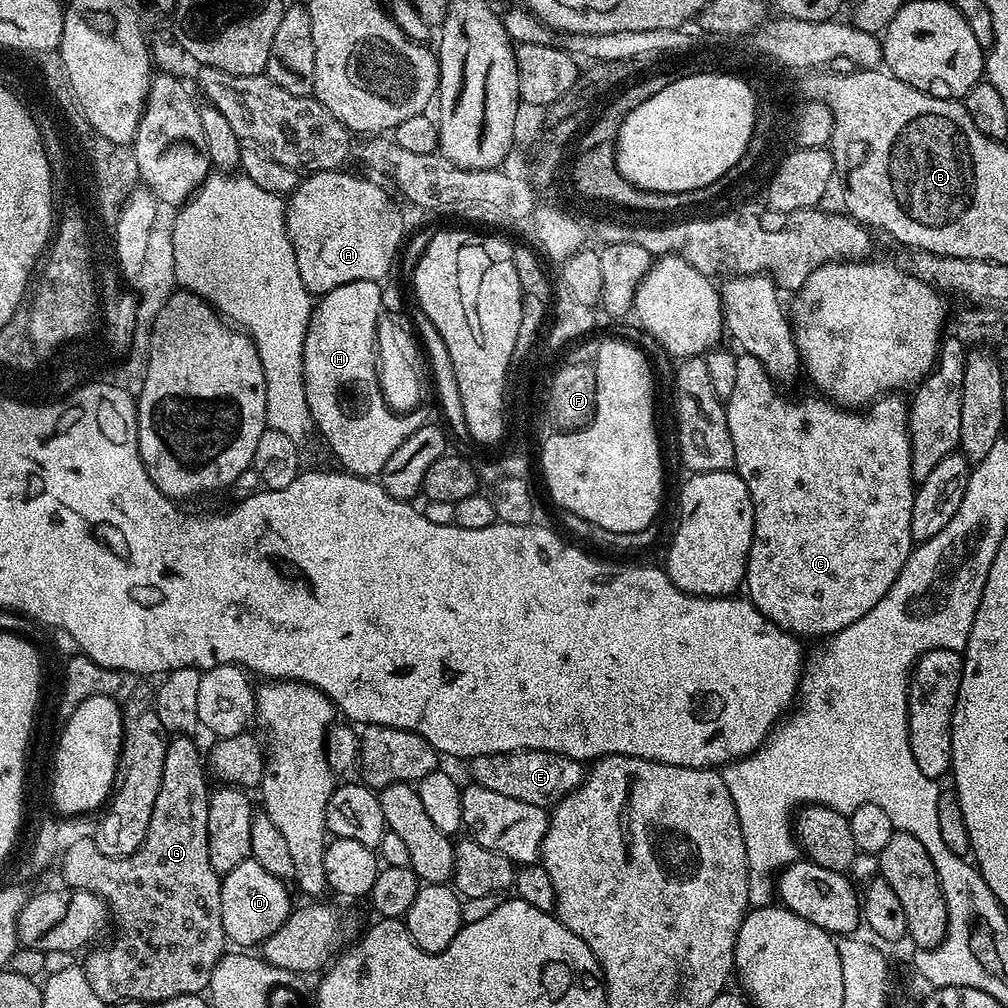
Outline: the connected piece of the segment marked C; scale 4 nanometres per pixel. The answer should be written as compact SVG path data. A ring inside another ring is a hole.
M747 354L737 355L738 375L734 377L734 394L726 402L724 413L730 430L730 442L734 442L734 469L736 475L746 482L752 503L752 545L748 551L748 569L744 572L747 599L770 622L797 638L804 636L824 636L831 638L846 626L858 622L894 586L902 566L906 566L908 555L912 553L914 541L910 530L910 516L914 510L914 498L918 487L912 478L911 434L908 433L908 407L905 397L900 394L885 394L860 410L845 410L823 395L804 396L801 400L787 400L781 389L766 374L762 362Z

